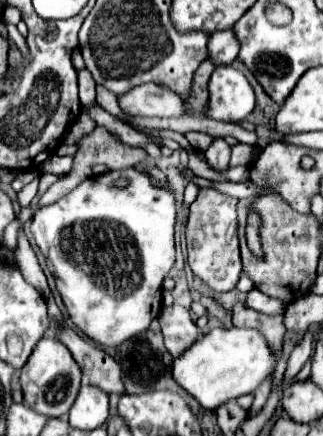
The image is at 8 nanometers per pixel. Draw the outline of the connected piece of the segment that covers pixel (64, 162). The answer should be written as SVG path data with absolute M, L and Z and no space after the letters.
M50 156L44 164L42 164L42 172L50 172L50 174L58 174L64 176L70 172L72 166L72 156Z

